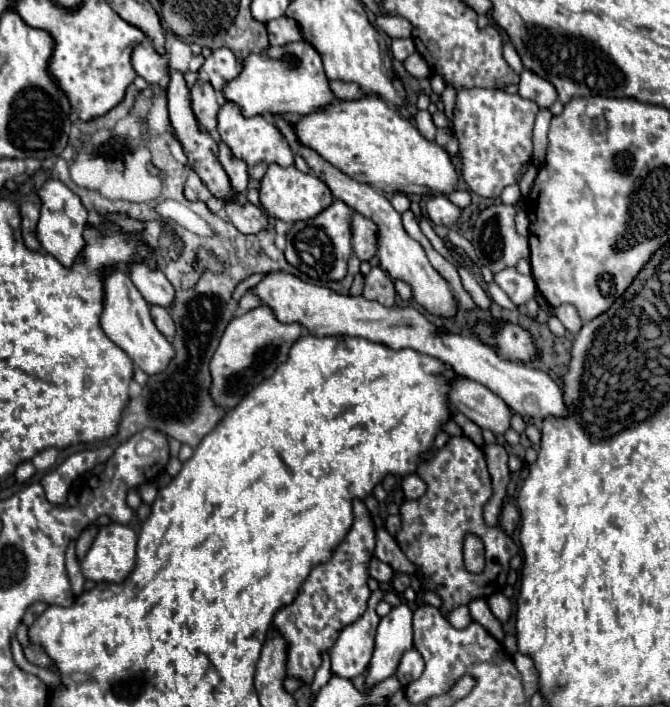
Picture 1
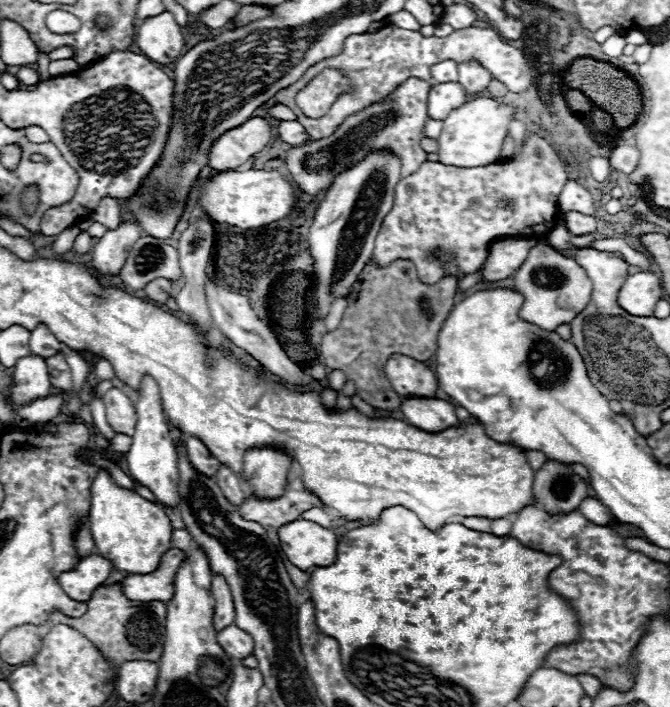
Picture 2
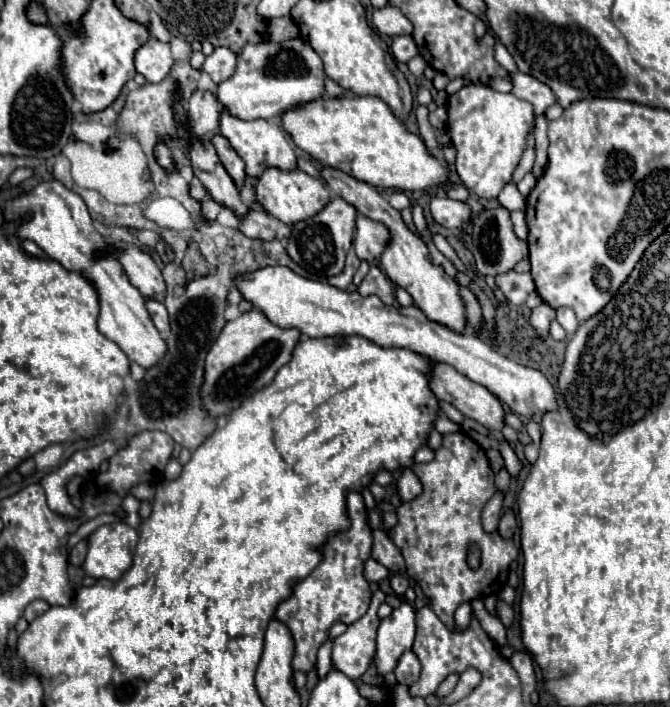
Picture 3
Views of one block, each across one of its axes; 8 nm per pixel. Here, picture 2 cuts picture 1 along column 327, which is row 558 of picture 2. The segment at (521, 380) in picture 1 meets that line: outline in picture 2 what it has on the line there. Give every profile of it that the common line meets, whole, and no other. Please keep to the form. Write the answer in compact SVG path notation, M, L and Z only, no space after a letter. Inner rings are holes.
M294 520L278 530L286 558L300 570L330 566L336 560L336 534L316 522Z

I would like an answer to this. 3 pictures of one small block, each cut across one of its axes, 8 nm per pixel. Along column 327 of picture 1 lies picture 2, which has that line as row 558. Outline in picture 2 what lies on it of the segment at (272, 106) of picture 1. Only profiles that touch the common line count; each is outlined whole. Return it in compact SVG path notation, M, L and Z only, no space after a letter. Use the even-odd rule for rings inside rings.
M100 554L78 556L76 566L60 574L60 586L72 600L86 602L90 600L90 594L104 584L110 572L112 572L112 562L102 558Z

